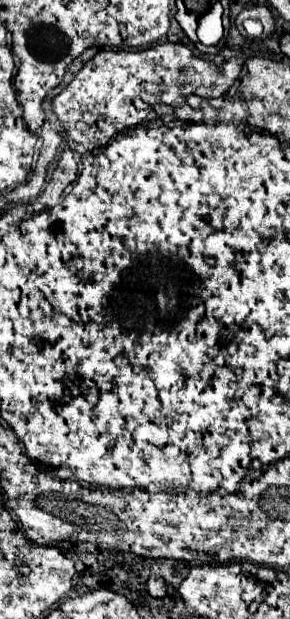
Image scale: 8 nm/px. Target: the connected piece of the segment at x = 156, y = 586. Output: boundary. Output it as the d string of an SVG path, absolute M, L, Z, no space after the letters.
M149 577L149 581L147 581L147 593L149 593L151 597L155 597L155 599L165 597L165 593L167 593L165 581L159 579L159 577Z

